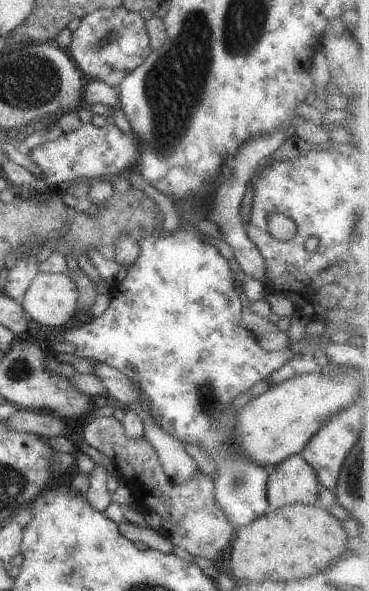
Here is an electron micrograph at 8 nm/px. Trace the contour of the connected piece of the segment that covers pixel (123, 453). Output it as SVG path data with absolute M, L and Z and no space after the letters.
M112 416L94 417L79 426L81 439L109 458L115 467L118 480L128 482L131 498L141 512L152 510L159 514L160 526L157 533L172 546L188 552L190 556L199 556L212 560L220 550L228 547L234 530L225 519L212 494L213 483L208 476L197 471L186 482L177 483L163 473L160 461L152 445L143 437L130 438L122 430L121 422Z

